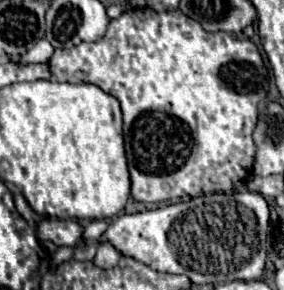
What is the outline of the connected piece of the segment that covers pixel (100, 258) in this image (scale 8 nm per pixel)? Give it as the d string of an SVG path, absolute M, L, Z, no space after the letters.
M102 243L102 245L98 245L98 253L94 257L94 263L102 269L110 269L120 261L120 257L122 255L110 243Z

